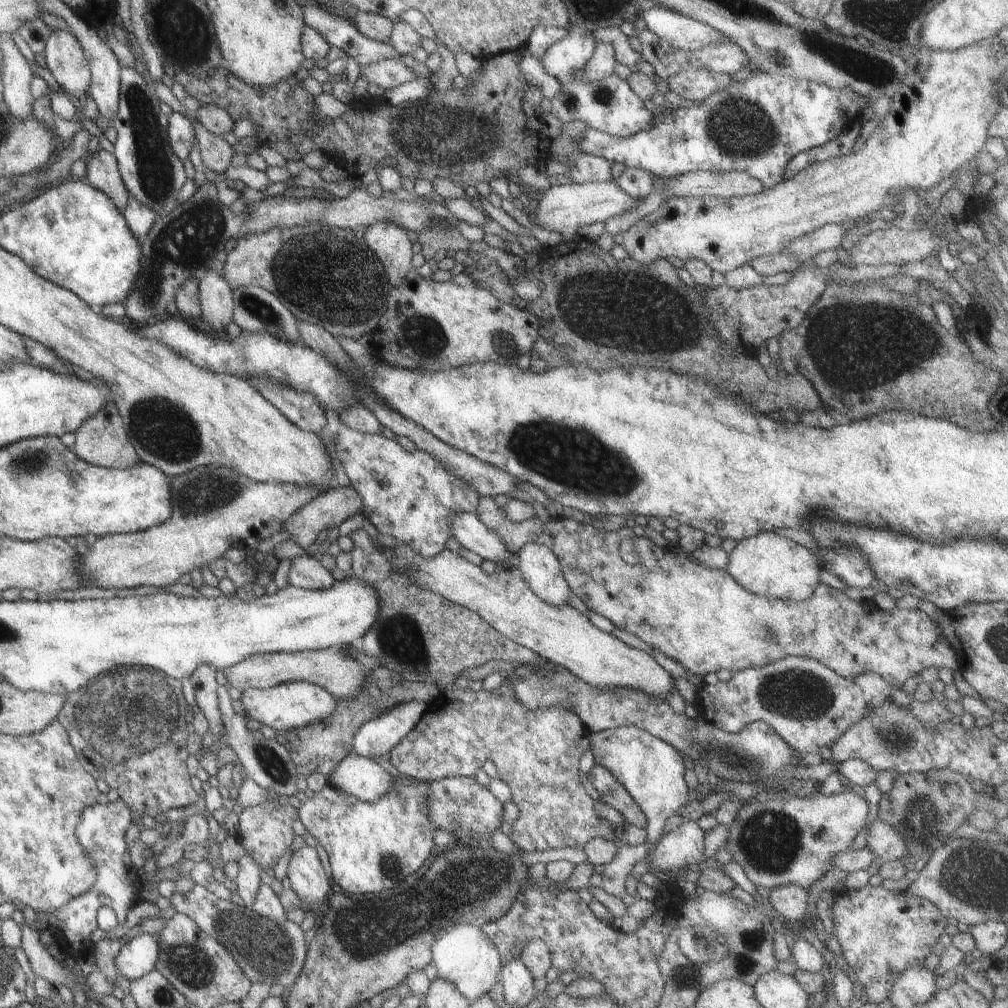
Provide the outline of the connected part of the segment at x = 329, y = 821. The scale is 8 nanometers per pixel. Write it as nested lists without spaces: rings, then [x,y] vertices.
[[[394,776],[394,790],[390,794],[378,798],[376,802],[367,803],[356,800],[343,790],[326,785],[312,798],[304,803],[295,803],[296,816],[306,826],[306,830],[322,845],[328,854],[335,889],[346,894],[374,894],[382,890],[392,890],[403,882],[407,876],[414,874],[432,854],[434,832],[438,830],[430,822],[430,814],[426,812],[426,796],[430,794],[432,782],[411,780]]]

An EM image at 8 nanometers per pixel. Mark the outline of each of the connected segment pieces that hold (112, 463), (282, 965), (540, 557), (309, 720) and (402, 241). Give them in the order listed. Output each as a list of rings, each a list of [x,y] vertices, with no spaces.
[[[112,399],[94,416],[82,422],[74,431],[74,436],[76,436],[76,441],[72,444],[72,452],[84,462],[106,468],[130,468],[141,461],[138,452],[128,438],[120,412]]]
[[[197,883],[184,894],[174,893],[170,906],[177,913],[187,914],[206,936],[222,942],[250,982],[266,982],[271,987],[282,984],[284,988],[296,982],[308,954],[309,941],[309,934],[302,931],[300,925],[289,919],[272,922],[272,919],[258,916],[252,908],[221,899]]]
[[[529,541],[517,553],[518,570],[530,590],[550,602],[552,606],[564,606],[570,602],[571,590],[564,578],[559,558],[548,546]]]
[[[292,681],[265,689],[246,688],[241,694],[241,701],[244,705],[244,715],[251,718],[254,725],[266,725],[276,731],[286,732],[314,724],[324,722],[334,714],[337,698],[324,690],[321,686],[308,681]]]
[[[372,222],[363,241],[382,262],[390,288],[402,286],[406,274],[413,269],[412,249],[408,232],[394,222]]]

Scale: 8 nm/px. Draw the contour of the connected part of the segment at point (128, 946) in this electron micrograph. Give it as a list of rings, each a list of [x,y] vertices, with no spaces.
[[[157,933],[138,934],[124,944],[116,954],[114,964],[117,974],[122,974],[130,980],[148,974],[154,969],[159,949]]]

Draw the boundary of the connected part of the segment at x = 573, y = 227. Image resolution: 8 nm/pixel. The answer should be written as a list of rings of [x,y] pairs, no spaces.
[[[614,180],[585,182],[582,184],[557,184],[550,186],[546,192],[542,192],[542,199],[538,203],[536,218],[534,218],[537,224],[533,220],[531,222],[536,225],[537,230],[544,229],[548,232],[558,232],[564,240],[572,239],[577,236],[580,226],[598,221],[605,222],[608,218],[614,218],[614,216],[618,216],[622,212],[630,212],[638,204],[638,201],[639,199],[626,194],[624,189],[620,188]]]

